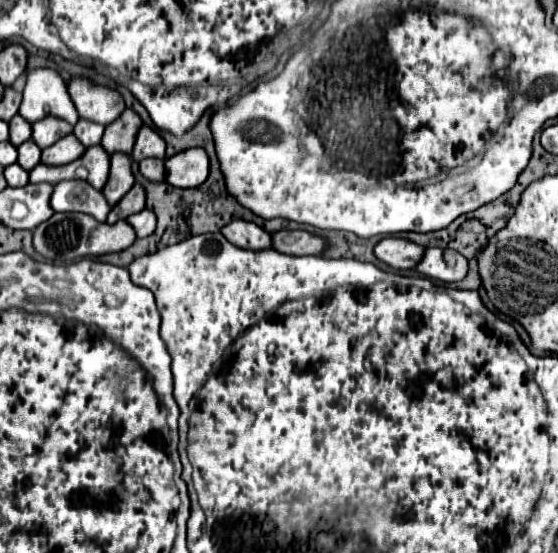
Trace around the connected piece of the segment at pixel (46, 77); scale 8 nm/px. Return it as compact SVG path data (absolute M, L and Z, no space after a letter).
M36 68L28 72L18 114L30 124L42 120L44 116L62 118L72 126L78 122L78 112L70 100L66 82L52 68Z

